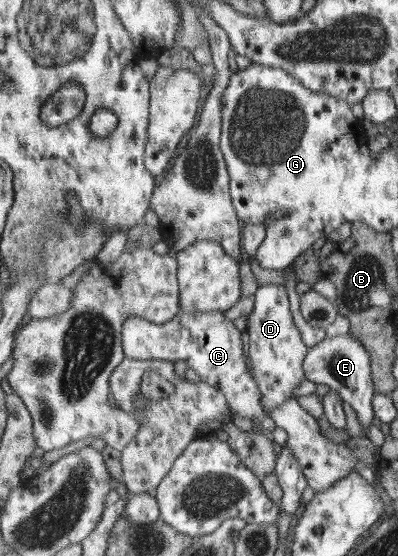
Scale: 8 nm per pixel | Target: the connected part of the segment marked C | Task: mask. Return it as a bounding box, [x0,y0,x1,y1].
[124,311,269,419]

